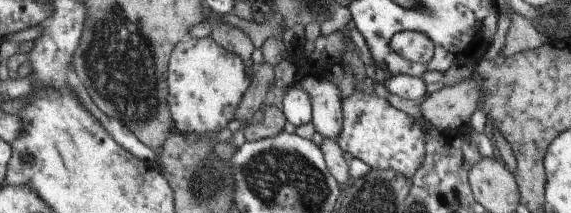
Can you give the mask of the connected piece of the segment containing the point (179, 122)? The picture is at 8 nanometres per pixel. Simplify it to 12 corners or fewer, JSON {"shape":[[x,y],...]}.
{"shape":[[210,36],[172,50],[174,131],[226,128],[250,84]]}

